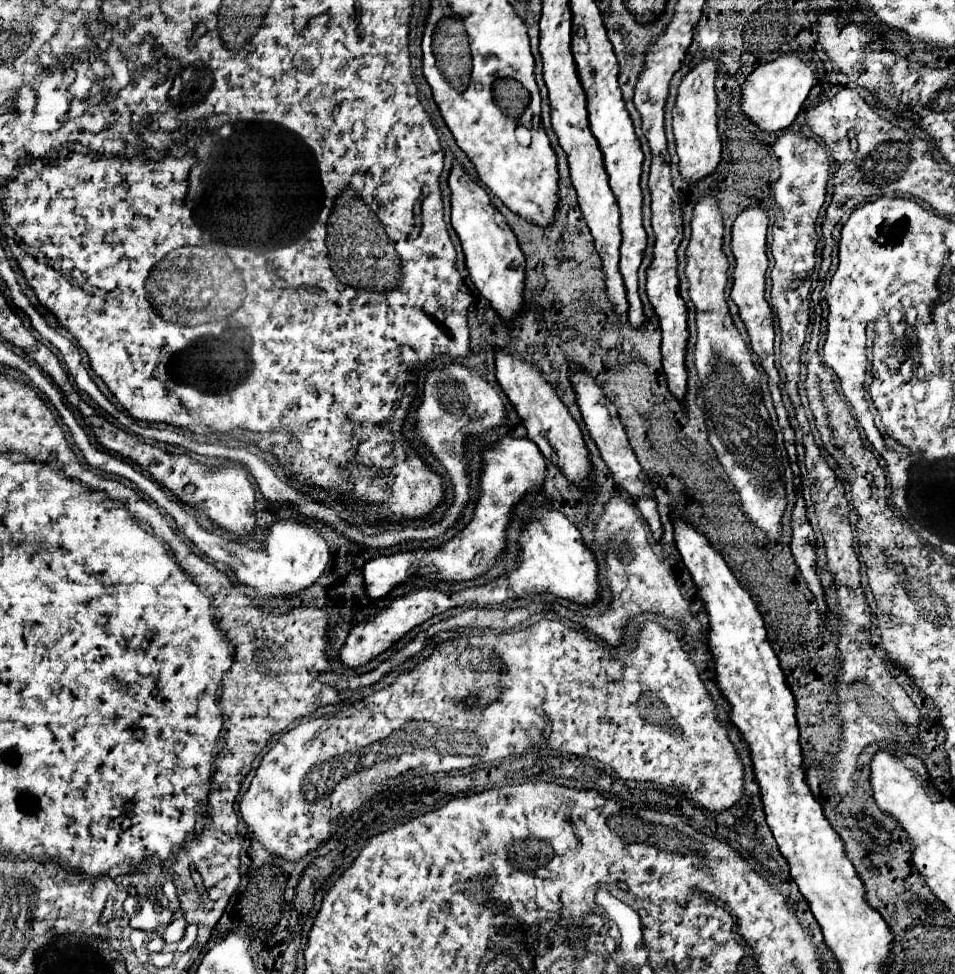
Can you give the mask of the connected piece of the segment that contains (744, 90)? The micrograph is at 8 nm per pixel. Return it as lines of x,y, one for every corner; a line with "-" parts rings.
797,53
781,55
771,63
759,65
745,79
741,87
741,111
751,119
755,127
759,127
765,133
783,131
795,121
813,85
815,85
815,73
809,69
805,61
799,59

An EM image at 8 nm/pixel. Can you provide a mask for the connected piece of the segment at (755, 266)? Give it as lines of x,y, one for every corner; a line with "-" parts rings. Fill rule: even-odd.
747,209
743,211
735,225
733,225
733,239
731,239
731,251
735,257
735,273
733,273
733,289
731,289
731,299
739,307
739,315
747,327
749,339
751,339
751,349
759,357
759,365
765,369
769,375
769,391
773,395
775,411
779,417
779,425
783,429
791,429
789,415
785,411
785,405
781,401
781,391
779,391
779,371
775,367
775,357
773,357
773,313
769,303
765,301
765,271
769,265
767,253
765,253
765,243
767,243
767,227
769,219
765,211
761,209

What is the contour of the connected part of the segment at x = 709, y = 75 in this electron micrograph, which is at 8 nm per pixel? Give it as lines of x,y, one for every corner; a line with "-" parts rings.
701,61
693,71
687,73
679,87
677,103
673,109
673,133
677,139
679,173
683,181
697,183
703,177
715,173
721,161
721,139
717,133
717,93
715,93
715,63

